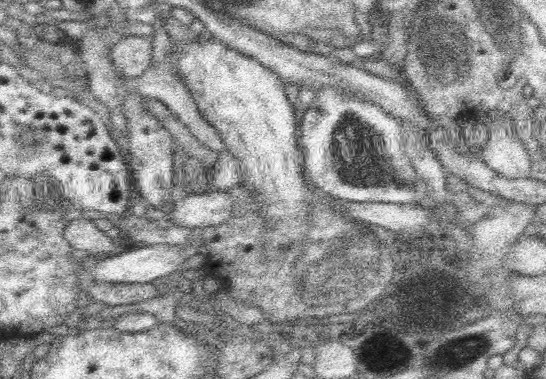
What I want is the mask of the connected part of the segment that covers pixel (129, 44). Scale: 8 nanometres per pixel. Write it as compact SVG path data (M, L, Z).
M122 36L110 53L119 76L140 76L148 69L153 58L152 36Z

